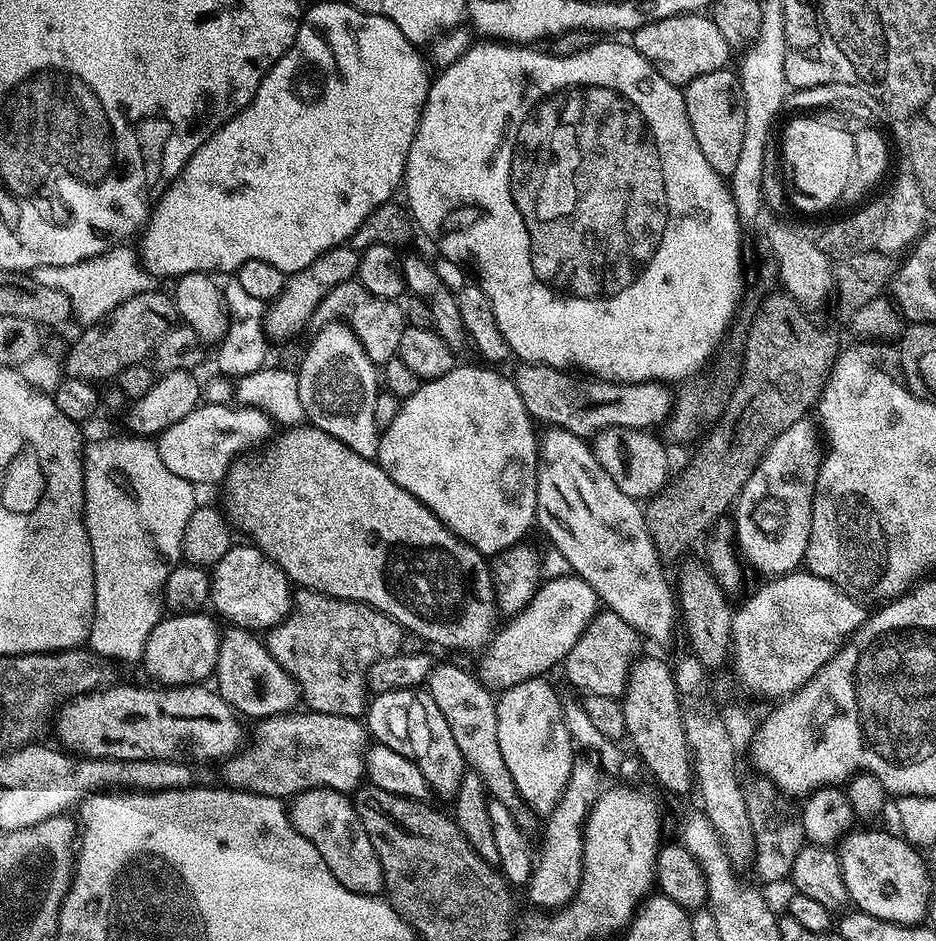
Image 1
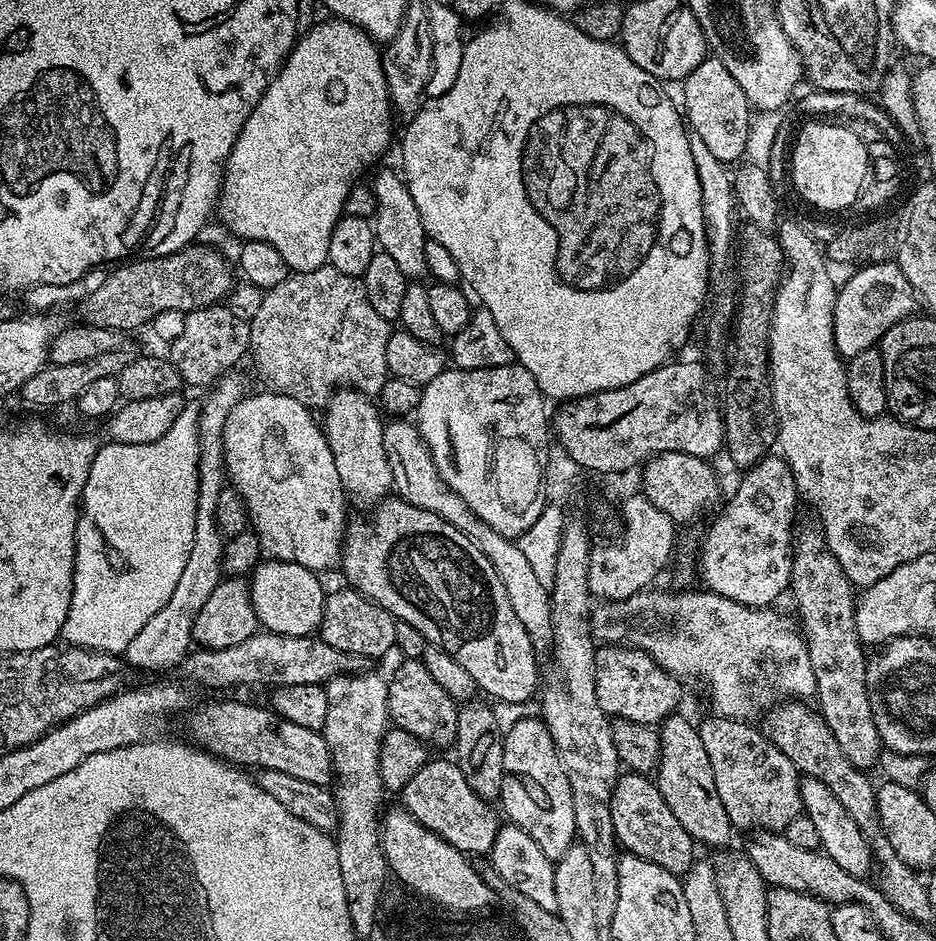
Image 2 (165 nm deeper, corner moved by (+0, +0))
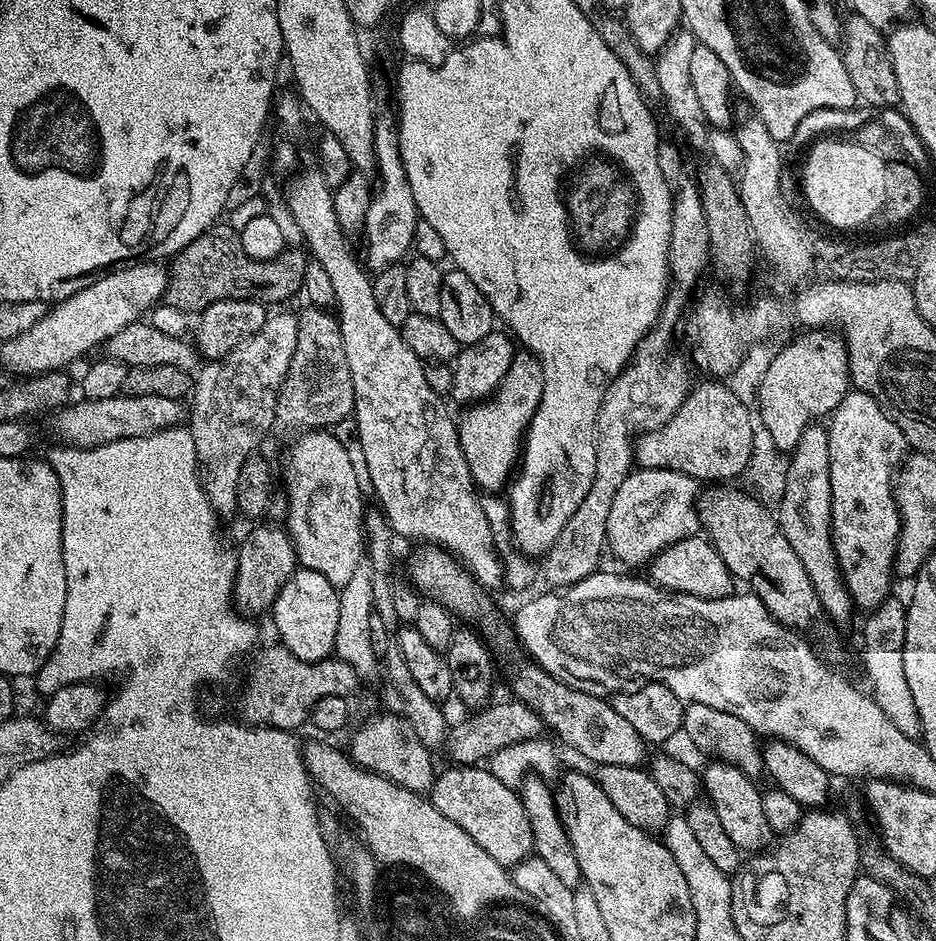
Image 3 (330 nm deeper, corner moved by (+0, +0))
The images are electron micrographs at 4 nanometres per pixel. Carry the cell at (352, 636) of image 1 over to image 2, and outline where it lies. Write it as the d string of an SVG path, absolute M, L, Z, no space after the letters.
M343 586L337 592L329 591L324 602L322 622L318 629L320 639L325 640L330 646L334 646L339 652L349 652L355 656L384 656L390 653L396 646L396 617L392 616L382 606L378 606L372 600L367 600L364 595L351 586Z

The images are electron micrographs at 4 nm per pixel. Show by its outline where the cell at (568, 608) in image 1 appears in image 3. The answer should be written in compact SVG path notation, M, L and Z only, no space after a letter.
M637 467L614 494L610 518L606 518L607 547L624 564L644 564L671 544L682 542L701 531L698 497L702 488L692 476L665 468Z

